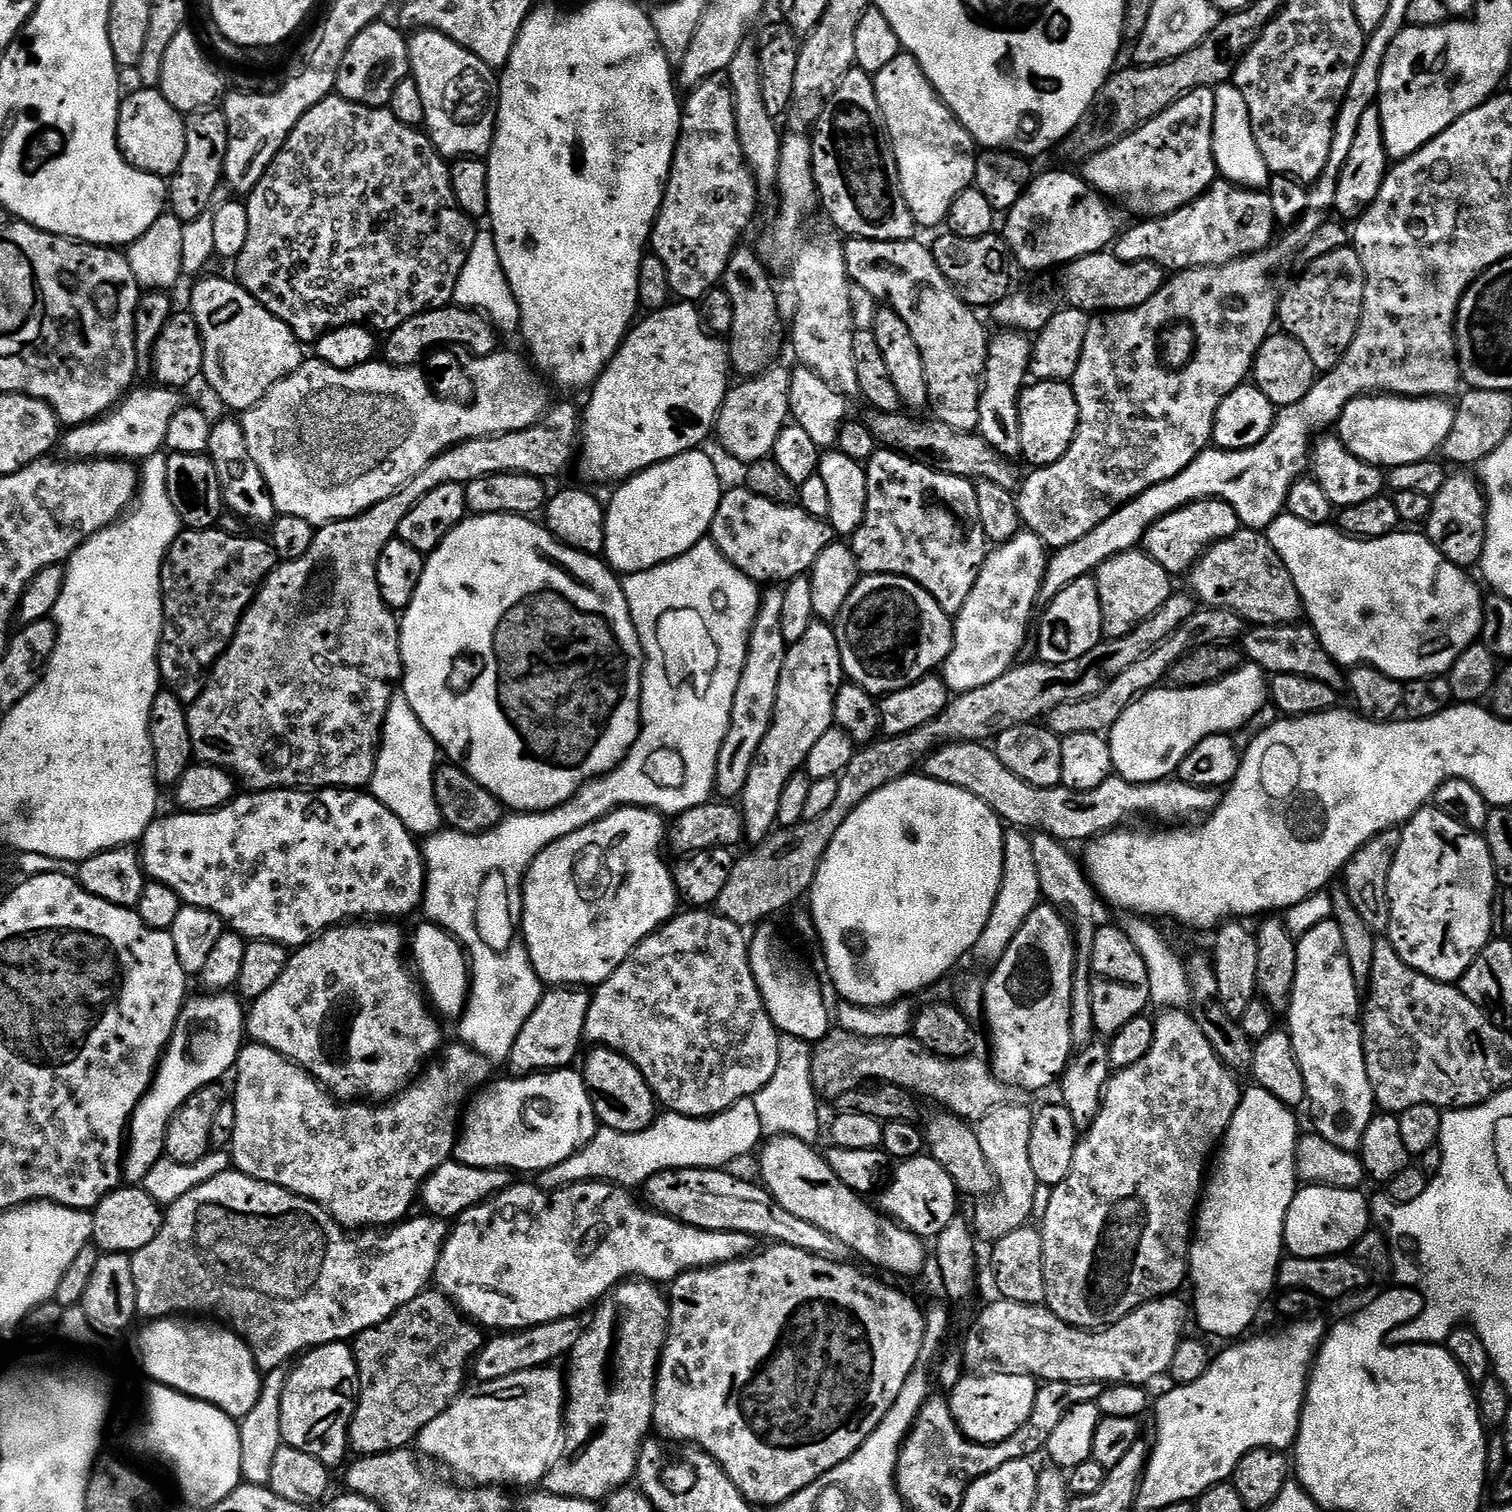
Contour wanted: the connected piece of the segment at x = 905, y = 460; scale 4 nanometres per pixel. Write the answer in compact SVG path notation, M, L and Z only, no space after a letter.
M878 450L866 461L866 471L868 495L862 512L864 525L850 539L850 547L861 569L877 576L905 576L917 580L939 601L945 612L958 613L974 590L990 551L988 537L984 535L984 524L980 520L975 483L964 476L942 472L895 450Z

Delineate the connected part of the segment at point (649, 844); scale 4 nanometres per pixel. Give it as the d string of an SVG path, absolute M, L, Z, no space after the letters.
M617 808L608 816L604 816L598 822L554 842L546 850L538 854L538 858L528 868L528 874L524 881L524 914L522 917L522 931L524 943L530 949L532 966L536 969L537 976L541 981L552 986L588 986L584 984L596 984L603 986L611 976L626 962L632 951L639 946L643 940L647 940L652 933L657 932L663 924L668 923L677 915L676 892L678 896L678 880L674 872L668 869L664 861L664 844L666 848L666 837L670 828L664 825L665 817L652 808Z

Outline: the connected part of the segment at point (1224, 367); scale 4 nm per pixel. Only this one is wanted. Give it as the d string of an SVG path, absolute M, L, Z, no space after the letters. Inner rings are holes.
M1277 246L1269 247L1267 250L1262 252L1254 252L1248 255L1245 255L1242 260L1231 260L1230 262L1226 262L1225 264L1219 264L1218 266L1210 266L1209 268L1185 268L1183 270L1177 271L1175 273L1176 276L1170 279L1167 279L1164 283L1164 288L1162 290L1158 290L1158 294L1154 294L1154 298L1150 298L1150 302L1146 302L1142 306L1138 306L1137 308L1131 308L1130 310L1126 310L1125 312L1114 312L1111 313L1107 317L1108 325L1104 328L1104 349L1100 352L1100 357L1097 360L1092 360L1085 358L1080 362L1080 368L1077 370L1074 377L1074 387L1076 389L1076 397L1078 398L1078 406L1080 407L1080 430L1076 433L1076 440L1072 443L1072 446L1067 454L1062 457L1058 462L1054 462L1053 464L1047 466L1037 467L1032 473L1028 481L1026 479L1019 485L1018 489L1018 503L1020 510L1020 518L1023 524L1023 527L1027 529L1029 532L1033 532L1036 535L1040 536L1041 539L1044 540L1044 543L1047 544L1047 547L1052 550L1057 550L1060 548L1065 548L1066 546L1070 546L1070 542L1078 542L1078 538L1086 538L1086 534L1090 534L1095 527L1102 526L1102 522L1106 522L1108 518L1112 514L1114 514L1119 508L1123 507L1124 504L1130 502L1134 498L1138 498L1140 494L1145 492L1146 490L1150 490L1150 486L1158 486L1158 482L1166 482L1166 478L1174 478L1174 474L1182 474L1182 470L1186 470L1186 466L1190 466L1192 462L1200 454L1206 451L1207 448L1213 443L1212 431L1214 430L1214 426L1216 425L1216 415L1218 414L1218 410L1222 406L1222 402L1227 398L1228 395L1231 394L1236 388L1239 388L1241 384L1245 383L1249 379L1250 373L1253 371L1256 356L1260 352L1261 346L1266 343L1269 336L1273 335L1274 328L1272 328L1272 323L1276 320L1276 303L1281 303L1282 300L1282 292L1280 294L1279 290L1276 289L1276 275L1280 272L1280 267L1283 266L1284 263L1288 260L1288 252L1284 248L1276 248ZM1181 322L1187 322L1193 329L1195 329L1198 340L1199 340L1199 348L1198 348L1198 358L1193 359L1191 363L1185 365L1183 368L1179 370L1173 370L1165 361L1162 359L1162 333L1169 326L1179 325Z

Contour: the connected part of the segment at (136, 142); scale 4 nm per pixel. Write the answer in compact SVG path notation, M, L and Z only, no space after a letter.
M141 87L139 91L119 105L118 143L129 161L142 171L153 172L161 178L171 178L182 166L188 149L185 113L175 108L156 88Z

